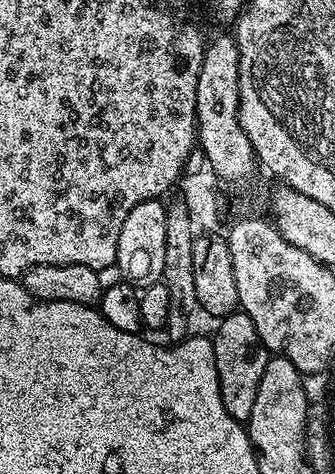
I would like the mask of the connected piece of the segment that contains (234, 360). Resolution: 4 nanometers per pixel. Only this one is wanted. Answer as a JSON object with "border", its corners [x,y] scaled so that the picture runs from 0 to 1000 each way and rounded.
{"border":[[[707,654],[654,677],[645,703],[627,709],[633,724],[633,772],[651,781],[651,814],[663,831],[663,857],[687,882],[734,890],[746,865],[758,865],[758,840],[770,831],[770,806],[794,783],[803,738],[770,705],[770,688],[746,679],[740,665]]]}

